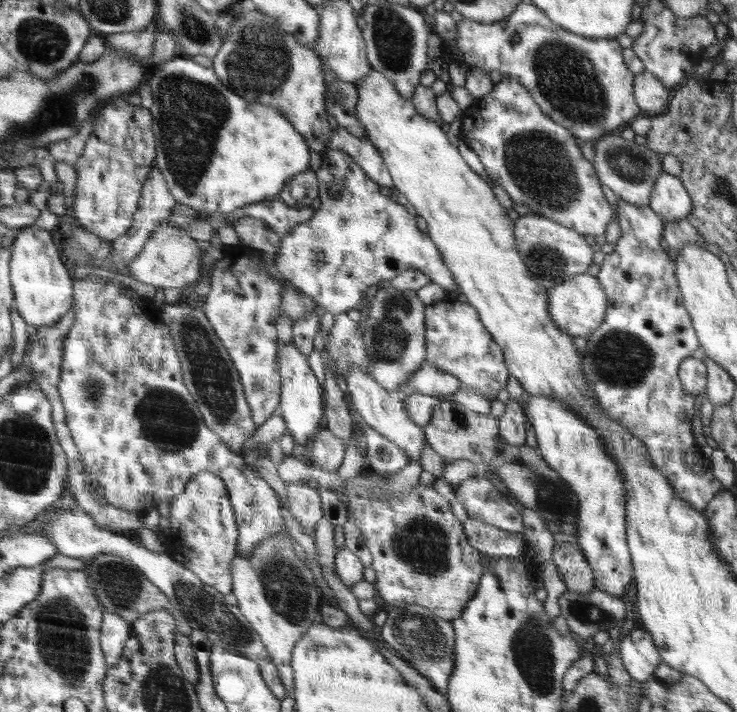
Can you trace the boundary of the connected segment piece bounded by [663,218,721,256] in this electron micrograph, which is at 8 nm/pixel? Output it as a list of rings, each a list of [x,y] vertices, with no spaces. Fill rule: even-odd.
[[[687,218],[680,219],[679,221],[664,220],[663,226],[663,237],[668,242],[670,248],[679,250],[686,244],[694,243],[719,256],[721,250],[719,246],[702,240],[698,230],[688,222]]]

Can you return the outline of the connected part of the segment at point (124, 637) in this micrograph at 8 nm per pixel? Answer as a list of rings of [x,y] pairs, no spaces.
[[[106,609],[105,620],[101,625],[101,649],[105,653],[106,662],[109,666],[114,665],[122,658],[125,650],[125,642],[132,636],[132,626],[116,610]]]

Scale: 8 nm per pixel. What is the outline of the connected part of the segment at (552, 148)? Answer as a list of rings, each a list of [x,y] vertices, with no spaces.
[[[504,75],[492,91],[462,112],[460,120],[460,138],[479,156],[488,178],[502,186],[515,204],[526,204],[536,215],[596,237],[616,218],[593,164],[582,155],[581,143],[544,114],[514,76]]]

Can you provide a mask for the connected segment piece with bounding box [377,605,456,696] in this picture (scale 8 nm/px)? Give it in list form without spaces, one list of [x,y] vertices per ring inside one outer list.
[[[418,605],[389,607],[385,624],[377,628],[378,637],[396,650],[412,668],[430,680],[438,693],[447,696],[448,679],[454,669],[456,650],[454,628],[450,621],[436,617],[430,610]]]

